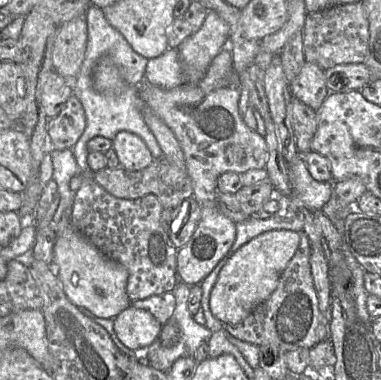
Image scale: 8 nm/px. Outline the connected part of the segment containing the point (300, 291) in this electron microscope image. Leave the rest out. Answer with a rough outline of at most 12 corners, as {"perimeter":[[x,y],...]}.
{"perimeter":[[299,246],[277,287],[233,337],[288,352],[329,339],[310,266]]}

